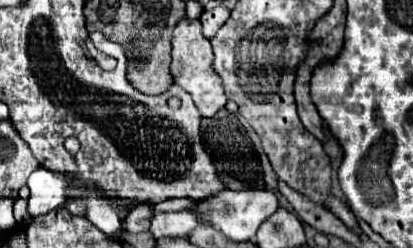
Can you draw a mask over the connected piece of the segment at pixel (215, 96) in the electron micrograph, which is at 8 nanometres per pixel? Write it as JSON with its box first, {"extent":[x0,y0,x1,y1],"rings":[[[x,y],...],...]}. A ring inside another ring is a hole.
{"extent":[171,17,227,117],"rings":[[[187,17],[179,19],[173,31],[171,39],[171,75],[179,87],[183,87],[195,101],[197,109],[201,111],[203,117],[215,117],[219,109],[225,107],[227,97],[223,93],[223,85],[219,85],[217,73],[211,69],[213,53],[211,53],[211,41],[201,35],[201,23],[199,19],[189,21]]]}

